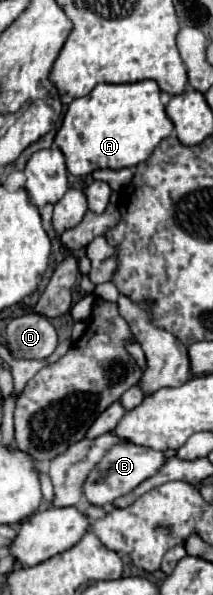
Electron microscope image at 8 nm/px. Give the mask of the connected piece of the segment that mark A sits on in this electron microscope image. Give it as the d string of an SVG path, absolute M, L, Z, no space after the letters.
M153 80L135 84L99 84L93 96L75 98L55 136L73 176L87 176L101 168L133 168L145 162L155 146L173 132L173 122L161 104L161 90Z

